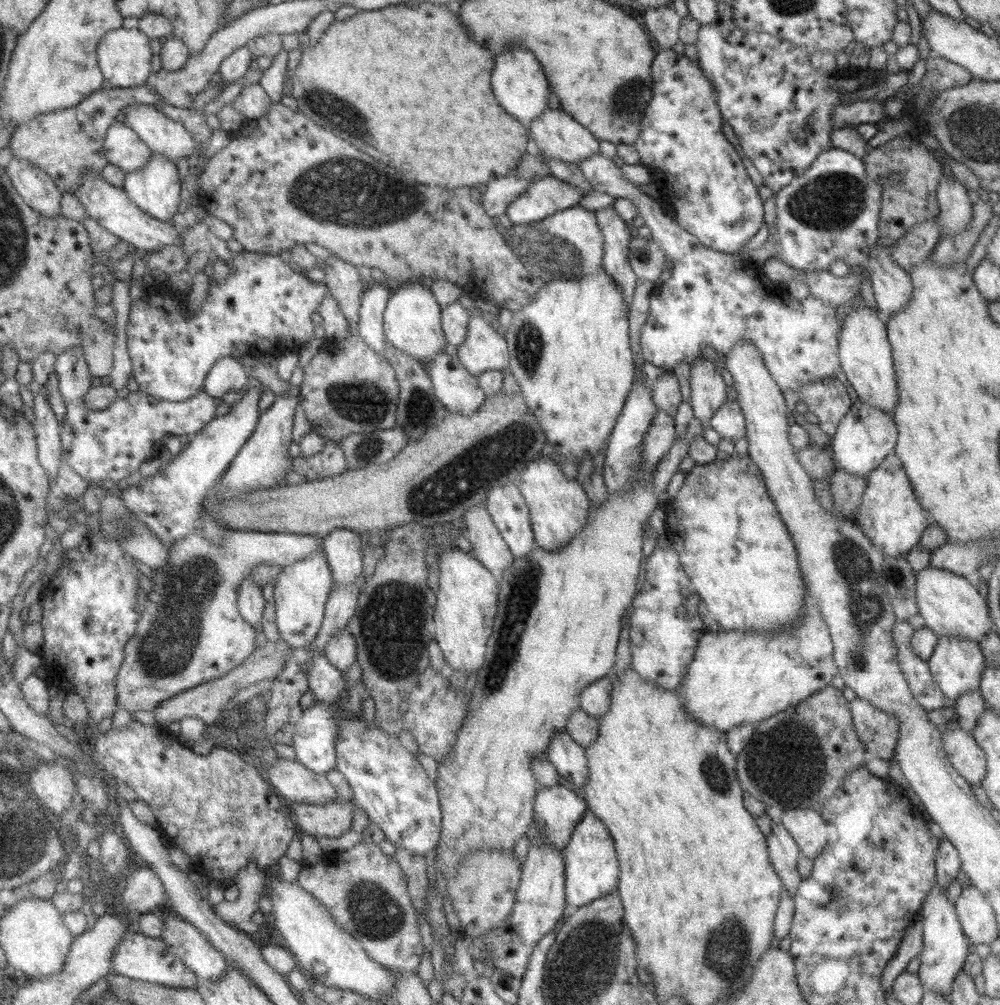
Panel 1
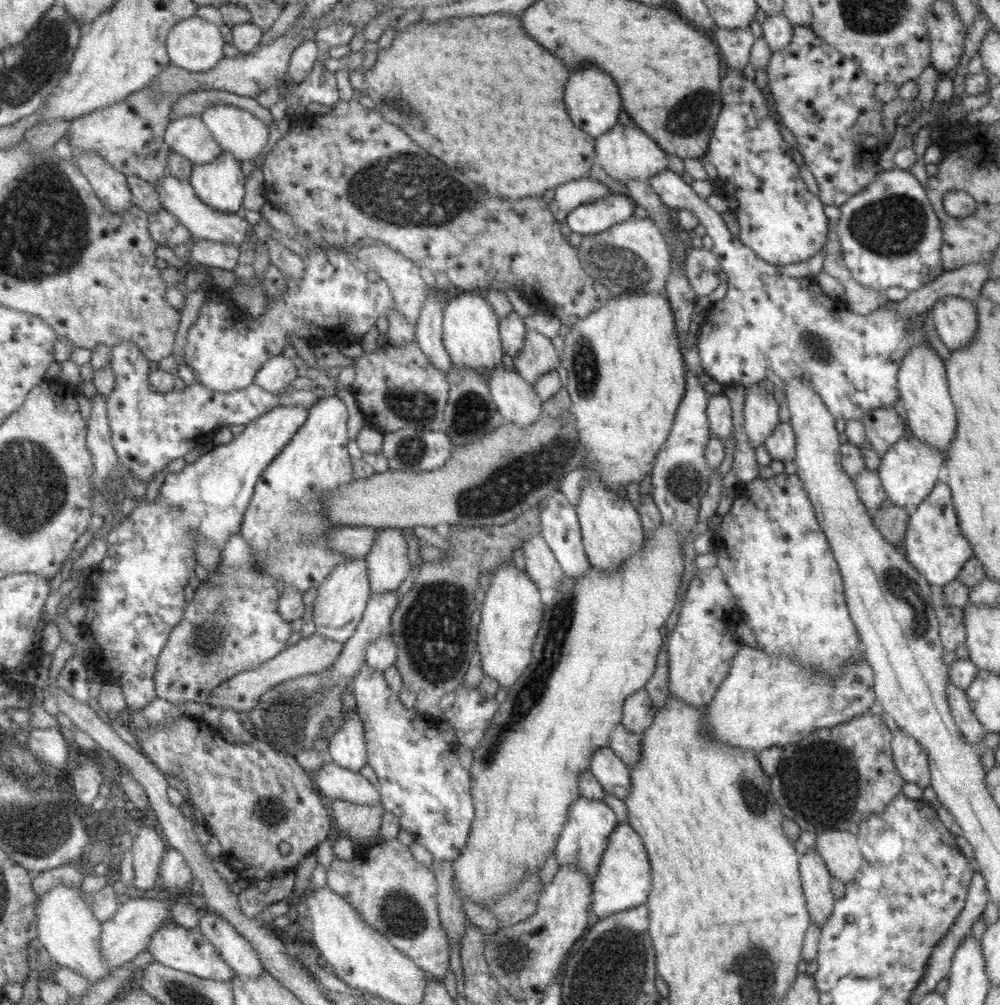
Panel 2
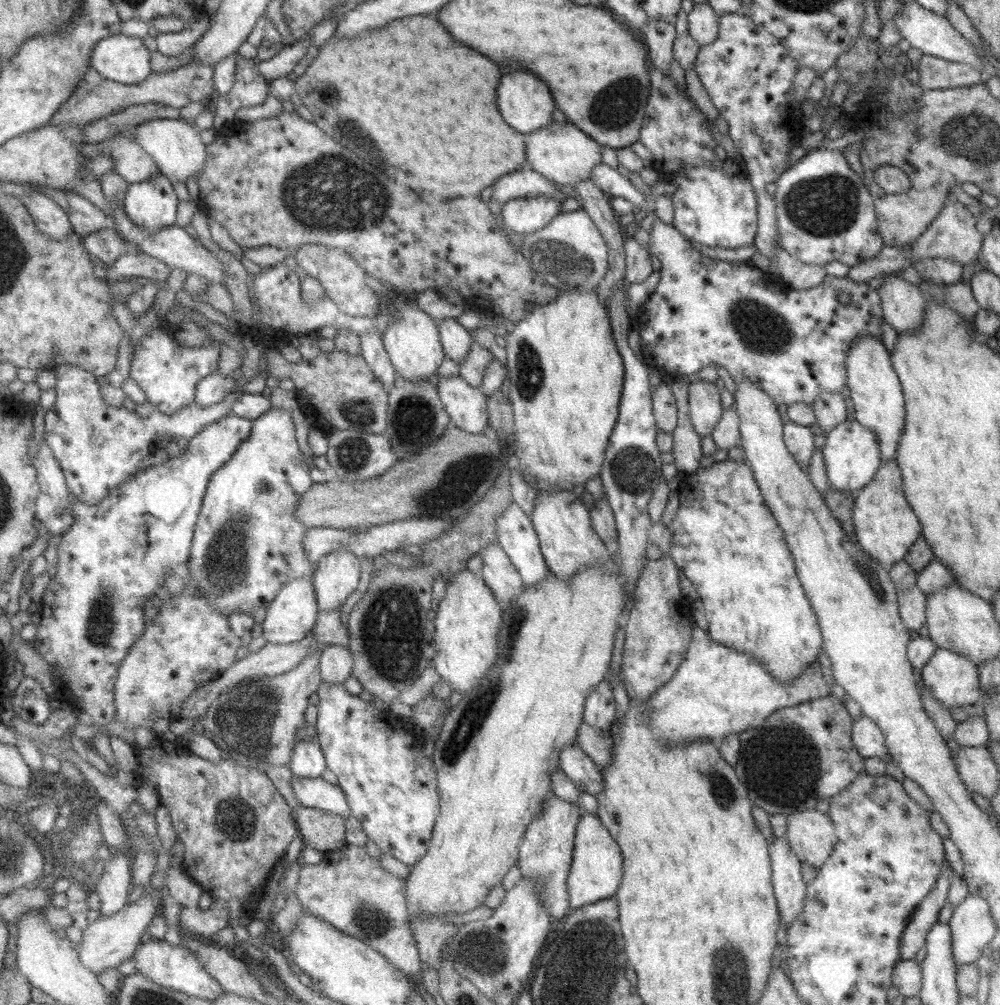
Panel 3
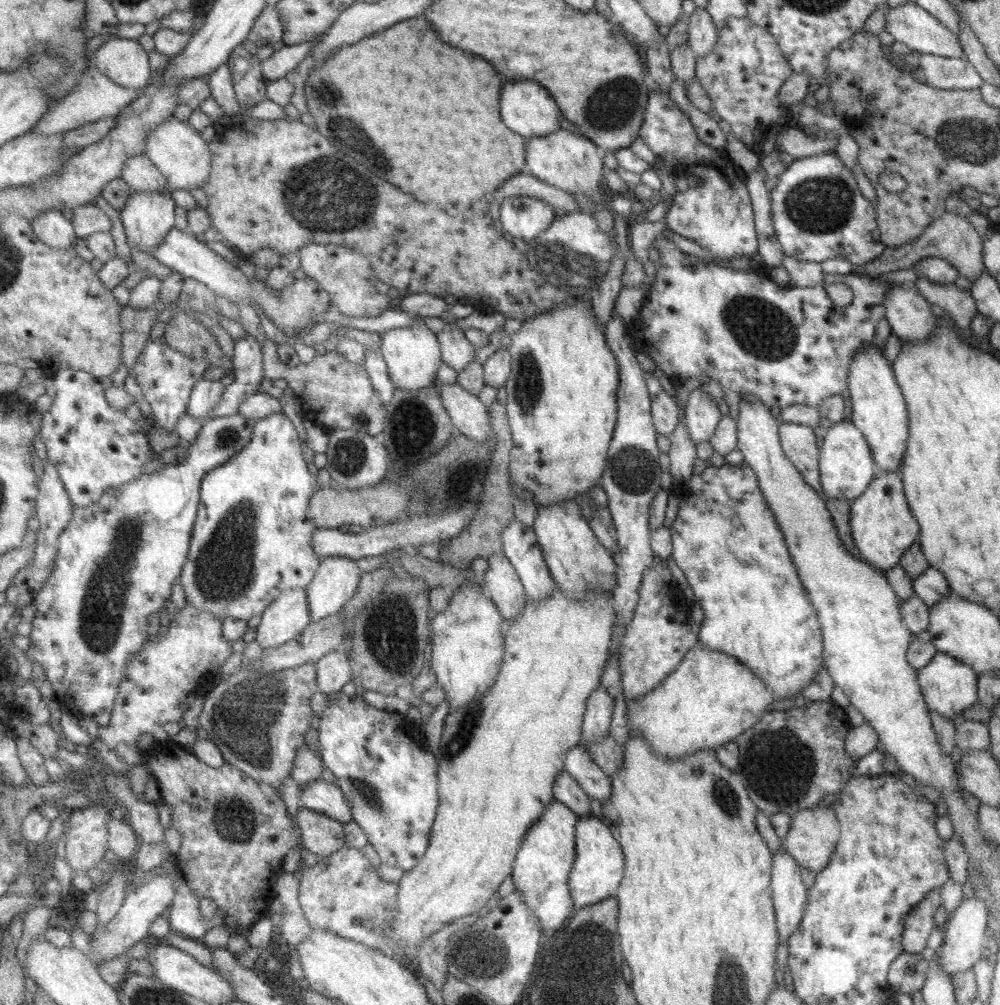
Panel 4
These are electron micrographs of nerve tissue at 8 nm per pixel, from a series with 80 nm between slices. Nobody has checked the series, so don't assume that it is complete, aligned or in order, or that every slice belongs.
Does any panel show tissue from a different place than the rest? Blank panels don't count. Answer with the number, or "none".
none

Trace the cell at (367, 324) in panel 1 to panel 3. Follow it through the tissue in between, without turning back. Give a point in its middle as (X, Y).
(371, 347)

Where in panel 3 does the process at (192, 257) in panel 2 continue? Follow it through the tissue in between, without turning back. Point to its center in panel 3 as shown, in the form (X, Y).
(128, 265)

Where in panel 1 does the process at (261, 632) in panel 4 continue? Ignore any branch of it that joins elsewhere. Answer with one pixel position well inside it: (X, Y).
(301, 590)

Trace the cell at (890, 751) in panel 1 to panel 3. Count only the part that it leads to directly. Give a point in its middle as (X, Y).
(867, 739)

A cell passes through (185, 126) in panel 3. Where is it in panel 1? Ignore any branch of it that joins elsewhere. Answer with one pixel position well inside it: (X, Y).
(167, 138)

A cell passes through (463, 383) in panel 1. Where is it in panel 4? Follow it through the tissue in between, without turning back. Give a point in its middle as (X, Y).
(467, 413)

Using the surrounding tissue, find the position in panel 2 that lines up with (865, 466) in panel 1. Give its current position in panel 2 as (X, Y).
(916, 490)

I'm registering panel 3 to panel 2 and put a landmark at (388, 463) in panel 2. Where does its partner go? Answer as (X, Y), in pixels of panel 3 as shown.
(337, 466)

